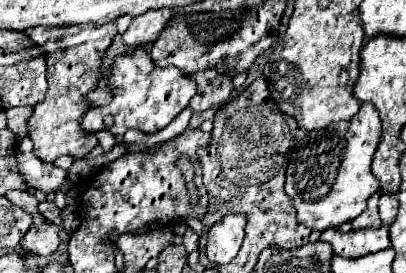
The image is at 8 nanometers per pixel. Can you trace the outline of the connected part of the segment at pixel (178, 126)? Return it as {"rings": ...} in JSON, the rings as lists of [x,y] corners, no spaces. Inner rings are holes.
{"rings":[[[186,107],[186,109],[184,109],[184,113],[180,113],[180,117],[176,117],[176,121],[172,121],[164,131],[154,133],[154,135],[152,135],[152,139],[154,139],[156,143],[164,143],[164,141],[172,139],[174,135],[182,133],[182,131],[188,127],[190,117],[192,117],[192,109],[190,109],[190,107]]]}

